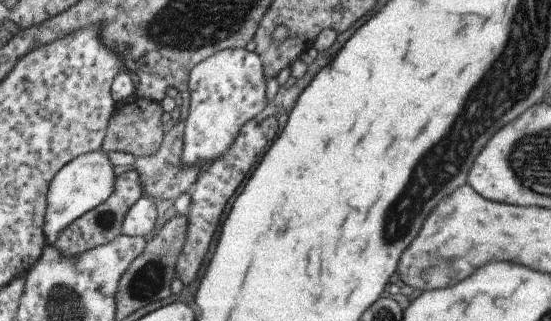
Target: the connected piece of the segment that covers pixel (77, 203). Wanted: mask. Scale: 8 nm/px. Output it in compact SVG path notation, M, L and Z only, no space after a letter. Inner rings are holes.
M102 148L70 161L52 181L48 193L48 213L46 214L46 235L49 244L56 243L60 233L88 211L104 204L116 191L117 175L111 157Z

